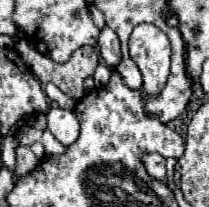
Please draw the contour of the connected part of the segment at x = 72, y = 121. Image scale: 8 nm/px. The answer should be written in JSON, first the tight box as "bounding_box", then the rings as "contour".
{"bounding_box":[46,106,80,146],"contour":[[[52,106],[46,114],[48,130],[56,136],[58,142],[70,146],[80,136],[80,122],[72,110],[62,110],[60,106]]]}

